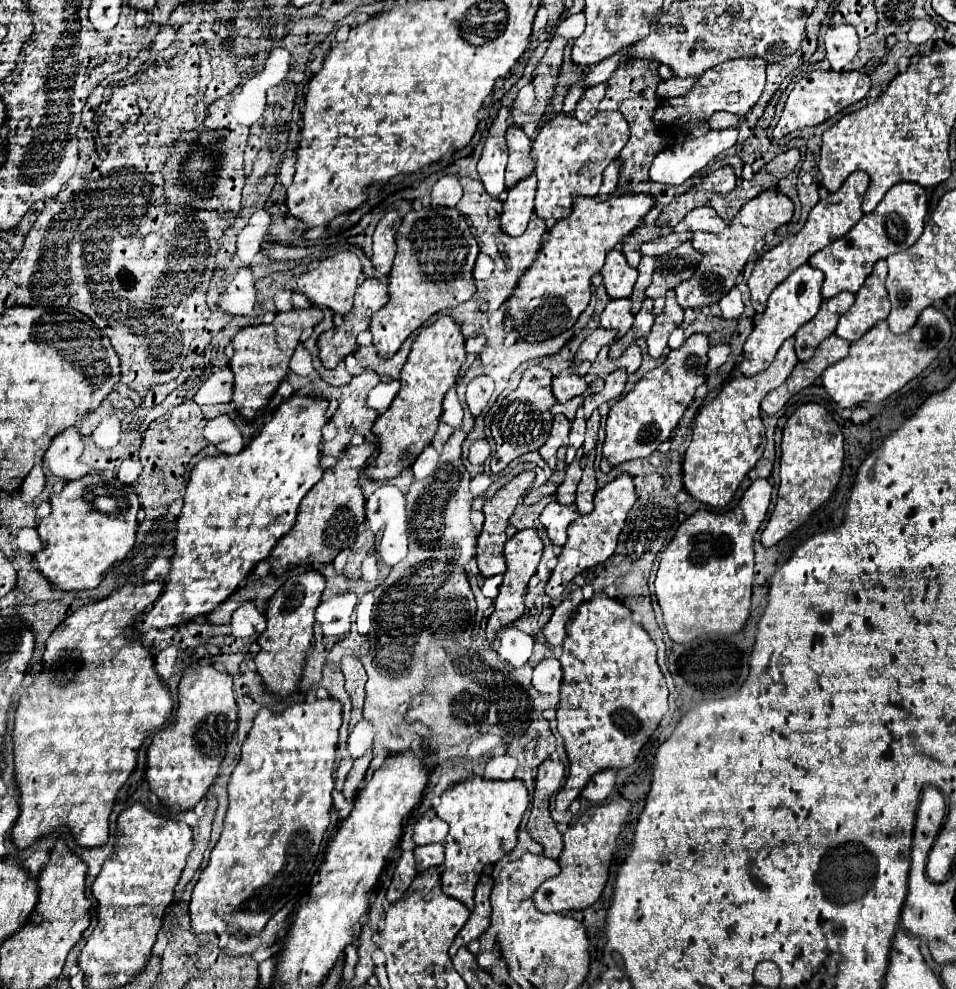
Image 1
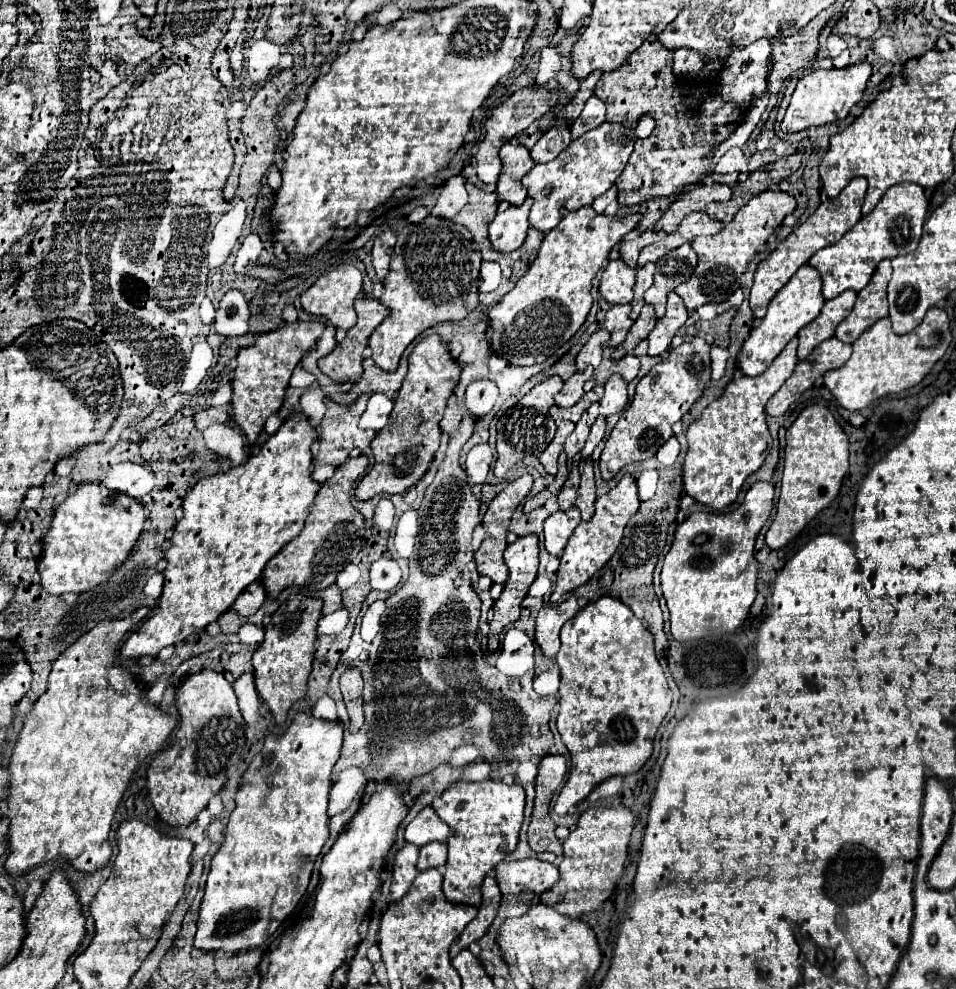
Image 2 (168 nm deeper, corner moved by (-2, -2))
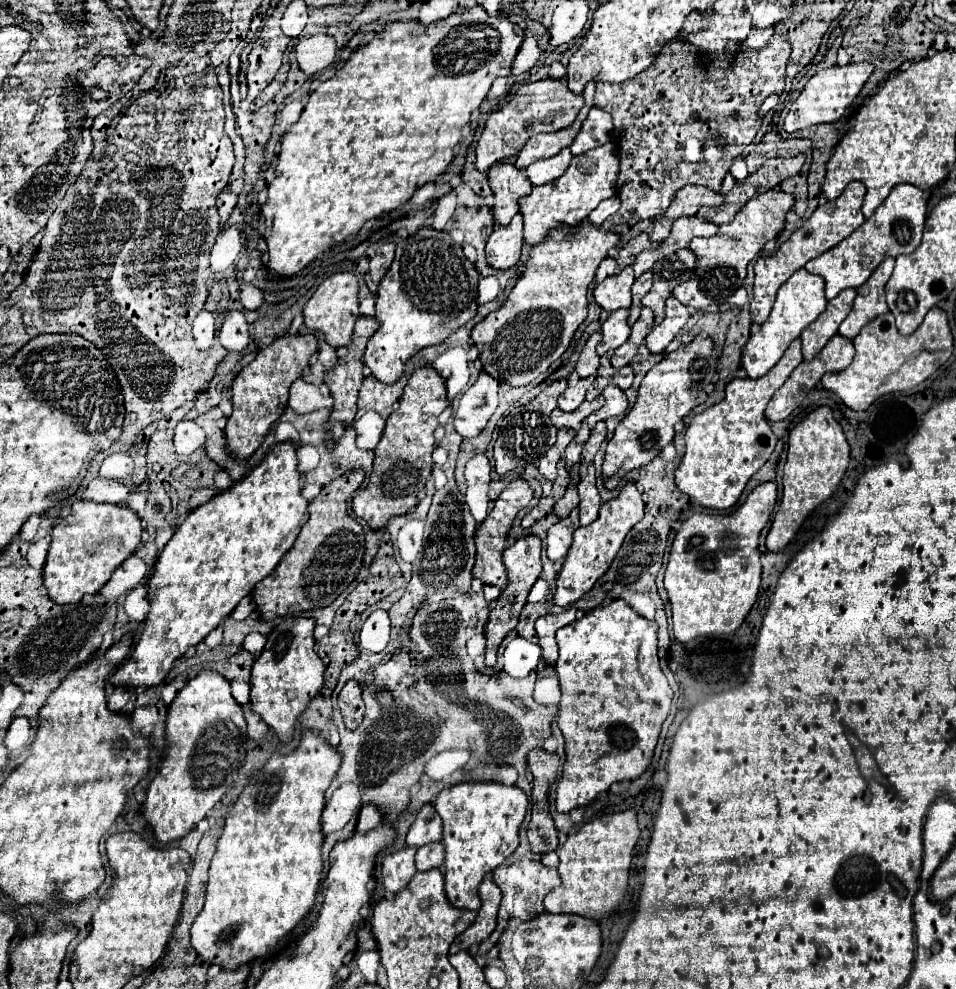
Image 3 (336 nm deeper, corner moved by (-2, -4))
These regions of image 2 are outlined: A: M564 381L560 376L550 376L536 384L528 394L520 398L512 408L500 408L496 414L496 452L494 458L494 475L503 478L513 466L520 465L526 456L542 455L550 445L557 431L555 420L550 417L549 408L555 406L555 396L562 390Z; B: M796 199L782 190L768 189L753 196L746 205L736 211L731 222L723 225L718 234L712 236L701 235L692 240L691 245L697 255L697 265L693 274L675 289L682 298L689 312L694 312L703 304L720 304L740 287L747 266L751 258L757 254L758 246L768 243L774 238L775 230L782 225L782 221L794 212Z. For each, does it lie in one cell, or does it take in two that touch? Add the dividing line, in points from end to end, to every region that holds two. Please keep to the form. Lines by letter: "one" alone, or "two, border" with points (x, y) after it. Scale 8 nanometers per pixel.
A: one
B: one

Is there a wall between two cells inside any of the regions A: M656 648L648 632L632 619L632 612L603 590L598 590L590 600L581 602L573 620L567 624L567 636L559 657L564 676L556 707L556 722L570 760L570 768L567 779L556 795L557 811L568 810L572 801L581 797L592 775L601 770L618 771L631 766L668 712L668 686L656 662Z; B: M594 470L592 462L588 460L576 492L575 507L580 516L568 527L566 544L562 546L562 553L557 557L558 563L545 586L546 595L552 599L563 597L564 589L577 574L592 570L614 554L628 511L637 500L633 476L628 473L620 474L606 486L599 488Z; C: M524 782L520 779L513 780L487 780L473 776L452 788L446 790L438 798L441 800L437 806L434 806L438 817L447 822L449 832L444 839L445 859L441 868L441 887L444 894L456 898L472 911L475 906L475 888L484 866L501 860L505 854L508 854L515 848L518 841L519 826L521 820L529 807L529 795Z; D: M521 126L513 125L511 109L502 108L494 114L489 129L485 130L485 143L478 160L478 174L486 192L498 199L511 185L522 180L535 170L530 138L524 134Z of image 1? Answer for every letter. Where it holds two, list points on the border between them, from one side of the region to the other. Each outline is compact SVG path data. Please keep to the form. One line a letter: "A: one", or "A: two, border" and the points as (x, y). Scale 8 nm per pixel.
A: one
B: two, border (599, 488), (593, 495), (592, 510), (580, 515)
C: one
D: two, border (512, 125), (504, 132), (508, 152), (504, 170), (504, 182), (507, 188)

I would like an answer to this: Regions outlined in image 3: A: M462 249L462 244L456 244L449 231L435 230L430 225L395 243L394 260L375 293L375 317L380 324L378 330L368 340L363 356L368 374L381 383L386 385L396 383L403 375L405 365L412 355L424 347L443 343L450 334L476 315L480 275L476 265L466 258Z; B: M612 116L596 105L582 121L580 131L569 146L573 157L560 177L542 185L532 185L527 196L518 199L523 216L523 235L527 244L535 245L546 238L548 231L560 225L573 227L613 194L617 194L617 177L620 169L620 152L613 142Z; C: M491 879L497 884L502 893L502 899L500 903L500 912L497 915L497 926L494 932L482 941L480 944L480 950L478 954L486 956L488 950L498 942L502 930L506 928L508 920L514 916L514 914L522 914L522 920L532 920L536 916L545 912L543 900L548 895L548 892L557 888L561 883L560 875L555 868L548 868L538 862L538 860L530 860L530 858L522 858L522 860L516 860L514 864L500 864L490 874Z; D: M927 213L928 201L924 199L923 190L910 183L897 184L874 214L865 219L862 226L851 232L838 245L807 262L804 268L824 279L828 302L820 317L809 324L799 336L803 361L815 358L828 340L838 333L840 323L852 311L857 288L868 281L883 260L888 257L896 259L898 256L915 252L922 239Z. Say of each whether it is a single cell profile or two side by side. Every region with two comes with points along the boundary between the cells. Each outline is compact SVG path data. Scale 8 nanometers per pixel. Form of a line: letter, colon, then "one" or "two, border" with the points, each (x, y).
A: one
B: two, border (611, 139), (596, 147), (591, 147), (586, 151), (573, 155)
C: one
D: two, border (856, 289), (847, 287), (828, 301)

